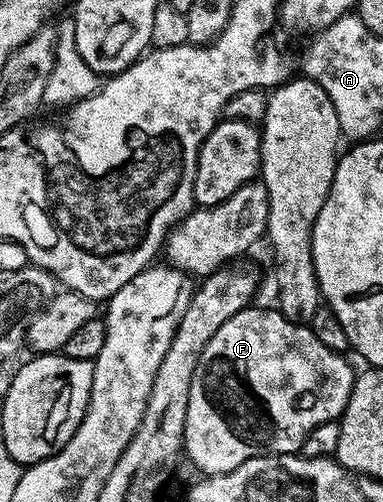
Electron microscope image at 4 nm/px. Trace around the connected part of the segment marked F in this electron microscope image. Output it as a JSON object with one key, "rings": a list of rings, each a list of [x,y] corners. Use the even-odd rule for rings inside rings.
{"rings":[[[272,307],[271,309],[256,308],[243,309],[238,311],[238,315],[226,319],[226,323],[222,323],[222,327],[218,327],[218,331],[214,331],[210,343],[206,343],[206,347],[200,353],[200,358],[196,360],[194,379],[190,383],[190,403],[186,403],[183,452],[201,469],[201,474],[204,475],[229,473],[234,471],[234,467],[246,463],[246,459],[274,457],[281,453],[297,452],[300,444],[306,439],[306,435],[310,435],[310,431],[314,431],[314,427],[327,421],[335,421],[342,416],[346,403],[350,399],[352,385],[356,382],[356,373],[354,368],[352,369],[351,363],[347,361],[347,356],[344,353],[330,351],[330,347],[326,347],[326,343],[319,341],[318,335],[314,335],[314,331],[307,324],[299,325],[291,322]]]}

